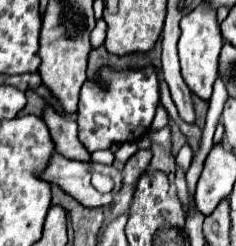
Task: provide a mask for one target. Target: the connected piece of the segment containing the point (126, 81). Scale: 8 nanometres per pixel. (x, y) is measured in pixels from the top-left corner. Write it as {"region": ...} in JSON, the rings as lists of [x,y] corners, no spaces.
{"region":[[[104,67],[102,77],[104,77],[104,87],[86,81],[86,85],[80,91],[78,137],[90,153],[98,149],[110,149],[112,145],[120,145],[126,141],[130,143],[140,141],[150,129],[156,107],[160,103],[158,79],[154,69],[114,73],[112,69]]]}

